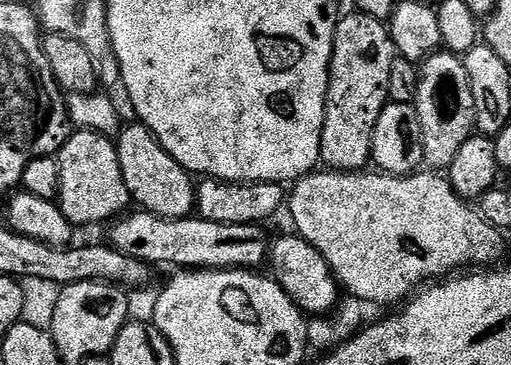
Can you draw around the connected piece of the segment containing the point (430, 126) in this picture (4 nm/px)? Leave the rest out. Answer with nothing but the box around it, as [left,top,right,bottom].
[414,49,476,169]

